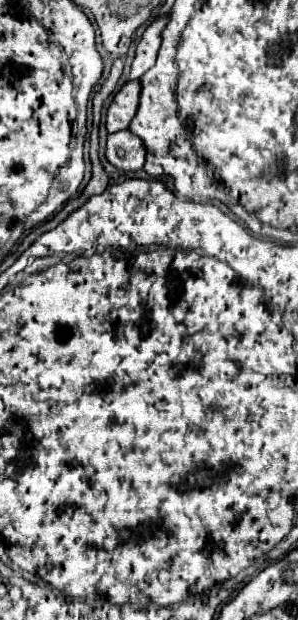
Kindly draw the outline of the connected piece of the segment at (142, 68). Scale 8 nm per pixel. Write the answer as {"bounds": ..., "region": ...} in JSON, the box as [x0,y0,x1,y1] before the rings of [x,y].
{"bounds":[127,17,169,81],"region":[[[163,17],[163,19],[159,19],[159,21],[153,21],[153,23],[145,29],[145,33],[143,33],[139,45],[137,45],[137,55],[135,55],[135,59],[133,59],[131,73],[129,73],[127,81],[139,79],[145,71],[149,71],[149,69],[153,67],[153,63],[155,63],[155,59],[157,59],[157,49],[159,49],[159,45],[161,45],[161,31],[163,31],[167,19],[169,19],[169,17]]]}

